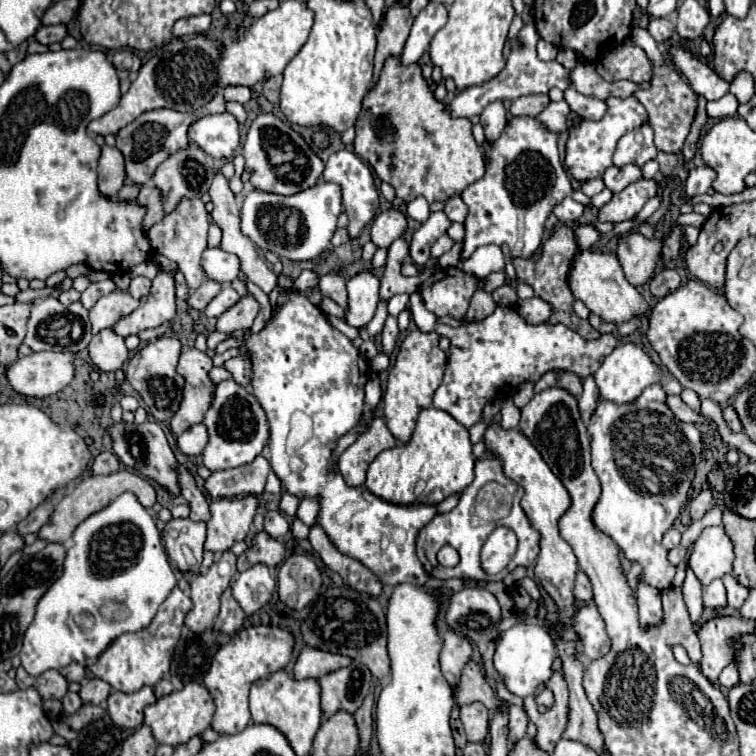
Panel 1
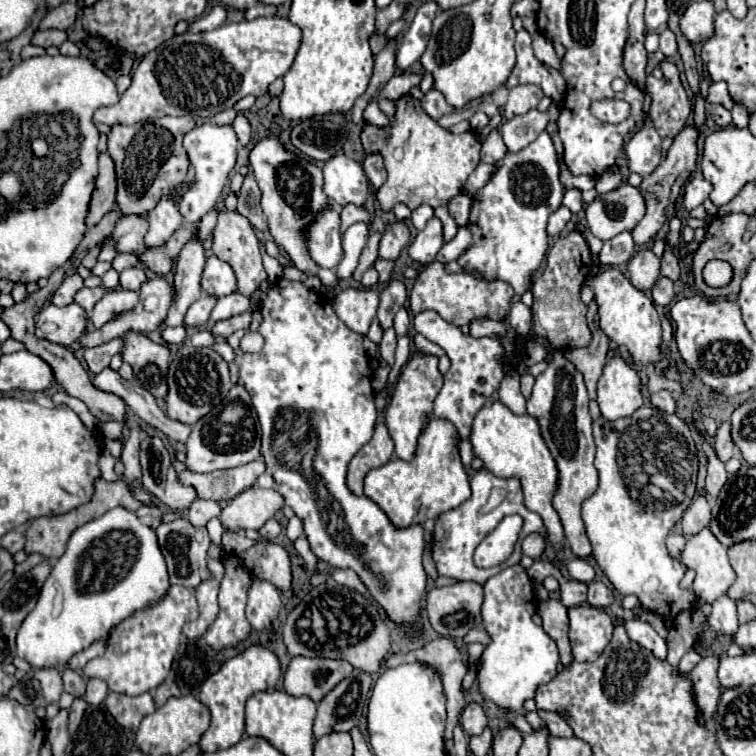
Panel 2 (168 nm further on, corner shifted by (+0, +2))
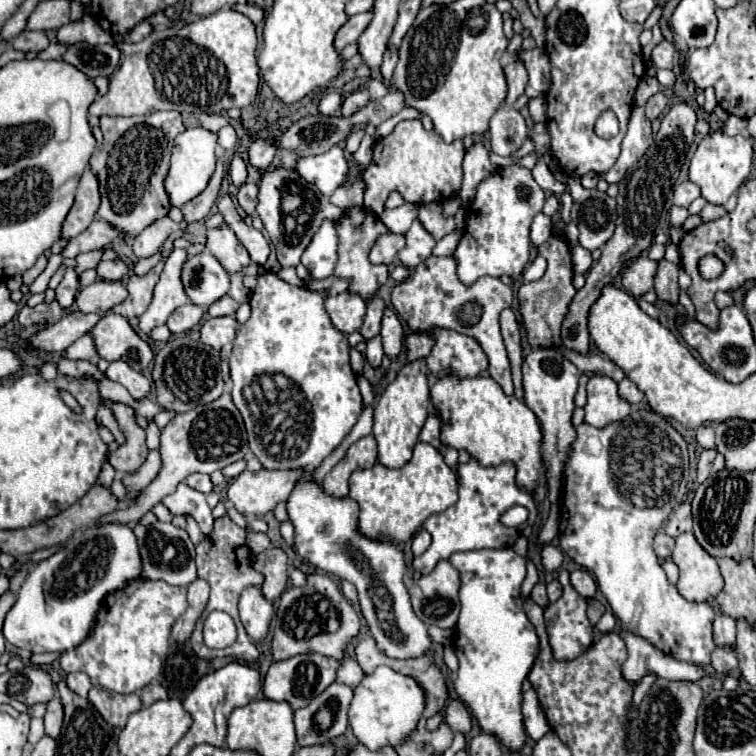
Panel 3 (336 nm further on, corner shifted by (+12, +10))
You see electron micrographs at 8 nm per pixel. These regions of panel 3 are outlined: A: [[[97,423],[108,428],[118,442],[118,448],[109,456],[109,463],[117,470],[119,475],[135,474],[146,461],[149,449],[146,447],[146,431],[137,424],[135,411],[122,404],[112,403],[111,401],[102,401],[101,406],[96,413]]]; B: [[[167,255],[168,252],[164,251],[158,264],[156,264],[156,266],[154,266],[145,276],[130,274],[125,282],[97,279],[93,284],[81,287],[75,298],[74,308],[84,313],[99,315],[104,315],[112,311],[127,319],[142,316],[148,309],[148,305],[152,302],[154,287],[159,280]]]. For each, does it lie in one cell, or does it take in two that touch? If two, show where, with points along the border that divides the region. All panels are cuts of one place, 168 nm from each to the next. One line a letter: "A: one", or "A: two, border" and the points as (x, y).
A: two, border (102, 403), (105, 403), (111, 409), (119, 429), (123, 433), (125, 440), (120, 445)
B: two, border (125, 281), (126, 299), (121, 303), (117, 303), (110, 310)

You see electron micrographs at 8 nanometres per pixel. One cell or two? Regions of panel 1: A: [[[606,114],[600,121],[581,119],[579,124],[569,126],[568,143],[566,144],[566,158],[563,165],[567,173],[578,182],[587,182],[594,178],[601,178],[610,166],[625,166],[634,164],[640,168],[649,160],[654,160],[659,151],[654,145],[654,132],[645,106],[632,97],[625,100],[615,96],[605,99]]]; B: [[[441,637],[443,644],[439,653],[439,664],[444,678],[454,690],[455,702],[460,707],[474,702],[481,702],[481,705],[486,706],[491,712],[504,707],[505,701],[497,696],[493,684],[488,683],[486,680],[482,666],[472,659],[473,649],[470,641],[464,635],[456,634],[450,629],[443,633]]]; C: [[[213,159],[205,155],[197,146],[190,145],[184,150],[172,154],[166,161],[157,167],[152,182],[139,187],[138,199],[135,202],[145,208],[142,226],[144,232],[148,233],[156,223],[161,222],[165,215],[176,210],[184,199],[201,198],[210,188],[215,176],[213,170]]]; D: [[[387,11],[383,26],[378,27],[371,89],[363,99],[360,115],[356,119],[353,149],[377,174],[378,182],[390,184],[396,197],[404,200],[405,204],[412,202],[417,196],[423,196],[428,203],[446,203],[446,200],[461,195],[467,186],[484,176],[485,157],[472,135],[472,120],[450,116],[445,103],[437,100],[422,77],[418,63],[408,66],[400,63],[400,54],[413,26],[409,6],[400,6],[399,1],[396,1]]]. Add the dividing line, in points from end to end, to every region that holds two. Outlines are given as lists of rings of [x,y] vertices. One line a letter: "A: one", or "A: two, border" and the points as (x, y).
A: two, border (647, 123), (629, 130), (616, 143), (612, 154), (613, 164)
B: two, border (471, 659), (463, 667), (454, 689)
C: two, border (152, 182), (161, 196), (161, 207), (165, 214)
D: two, border (398, 57), (391, 56), (384, 62), (375, 85), (371, 88)

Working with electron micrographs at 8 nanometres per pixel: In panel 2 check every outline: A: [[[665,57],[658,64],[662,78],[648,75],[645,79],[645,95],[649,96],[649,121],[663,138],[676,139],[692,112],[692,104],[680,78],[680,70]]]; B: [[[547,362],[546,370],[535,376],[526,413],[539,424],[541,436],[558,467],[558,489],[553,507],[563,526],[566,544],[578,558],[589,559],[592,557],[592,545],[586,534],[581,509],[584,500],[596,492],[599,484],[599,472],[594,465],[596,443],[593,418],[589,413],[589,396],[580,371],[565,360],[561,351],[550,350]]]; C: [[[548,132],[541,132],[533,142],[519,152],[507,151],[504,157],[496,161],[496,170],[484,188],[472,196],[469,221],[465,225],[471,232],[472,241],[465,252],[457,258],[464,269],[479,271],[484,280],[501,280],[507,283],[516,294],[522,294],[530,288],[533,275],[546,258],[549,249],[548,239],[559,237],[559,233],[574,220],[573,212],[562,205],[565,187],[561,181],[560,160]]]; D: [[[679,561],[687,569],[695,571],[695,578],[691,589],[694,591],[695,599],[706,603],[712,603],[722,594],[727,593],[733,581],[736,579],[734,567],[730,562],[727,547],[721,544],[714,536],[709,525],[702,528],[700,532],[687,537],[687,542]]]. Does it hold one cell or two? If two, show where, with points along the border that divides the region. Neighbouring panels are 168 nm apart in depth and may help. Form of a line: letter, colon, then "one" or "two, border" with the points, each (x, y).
A: one
B: one
C: two, border (561, 205), (548, 217), (546, 232), (549, 235)
D: one

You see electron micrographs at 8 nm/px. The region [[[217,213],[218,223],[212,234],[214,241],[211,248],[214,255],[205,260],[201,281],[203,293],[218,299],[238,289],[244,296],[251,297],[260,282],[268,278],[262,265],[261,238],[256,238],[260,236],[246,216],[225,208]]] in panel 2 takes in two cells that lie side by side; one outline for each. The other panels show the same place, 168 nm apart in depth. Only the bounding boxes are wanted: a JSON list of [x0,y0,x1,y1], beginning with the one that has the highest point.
[[212,209,268,297],[201,255,237,299]]

